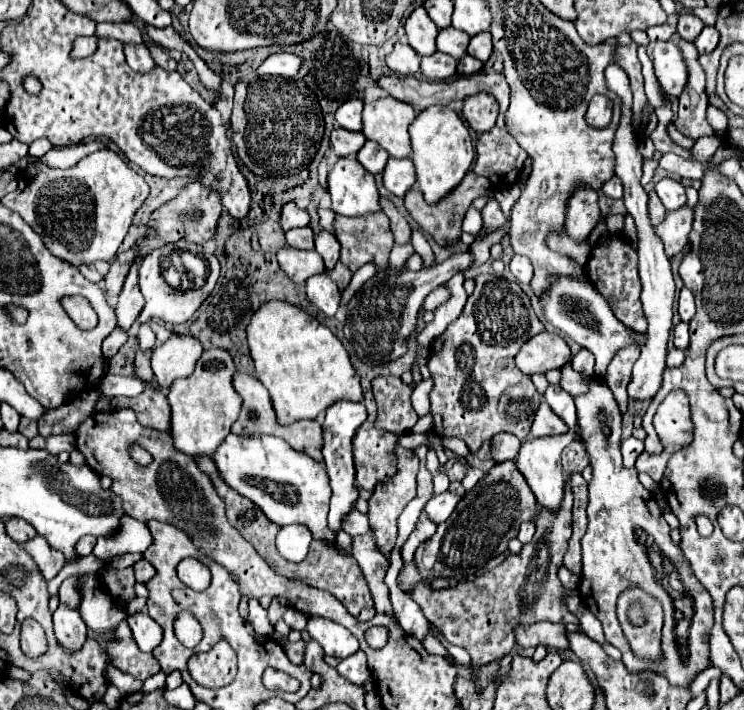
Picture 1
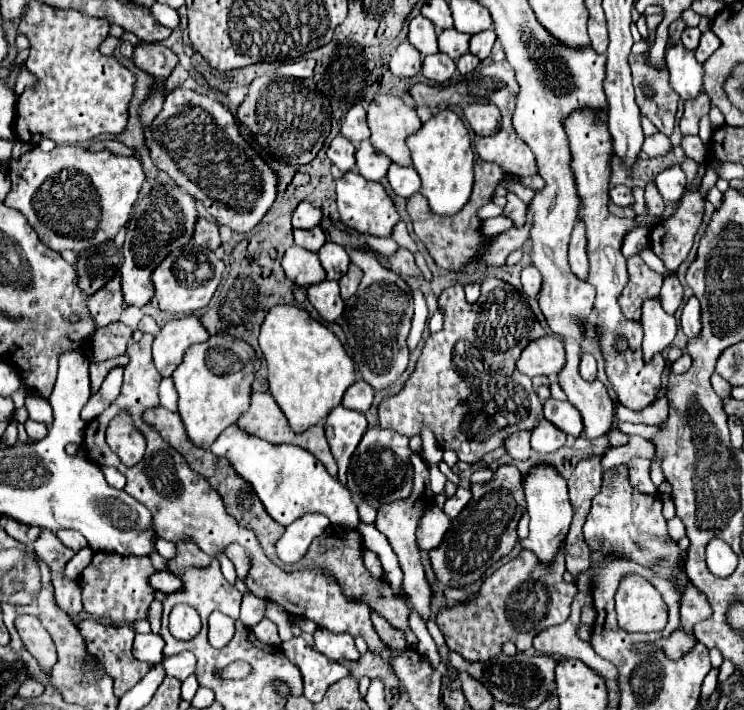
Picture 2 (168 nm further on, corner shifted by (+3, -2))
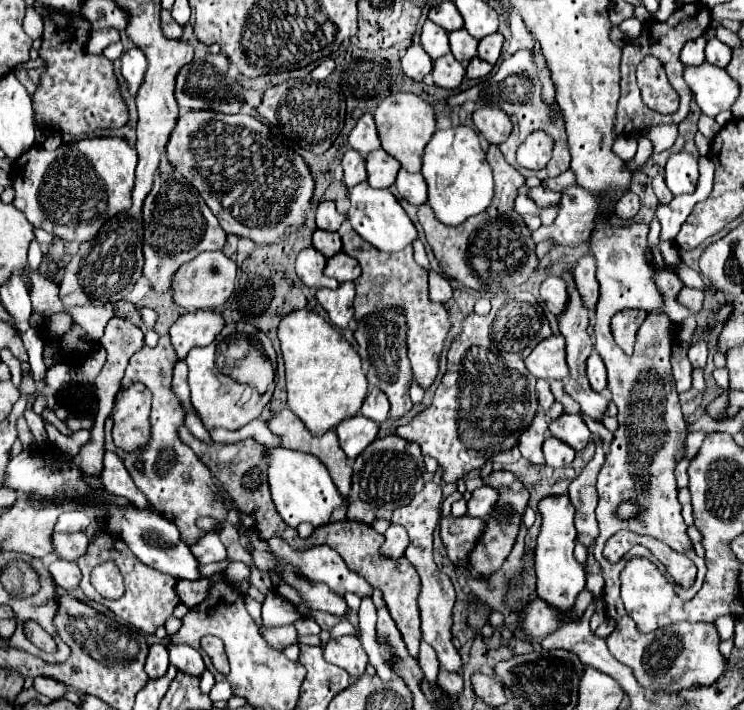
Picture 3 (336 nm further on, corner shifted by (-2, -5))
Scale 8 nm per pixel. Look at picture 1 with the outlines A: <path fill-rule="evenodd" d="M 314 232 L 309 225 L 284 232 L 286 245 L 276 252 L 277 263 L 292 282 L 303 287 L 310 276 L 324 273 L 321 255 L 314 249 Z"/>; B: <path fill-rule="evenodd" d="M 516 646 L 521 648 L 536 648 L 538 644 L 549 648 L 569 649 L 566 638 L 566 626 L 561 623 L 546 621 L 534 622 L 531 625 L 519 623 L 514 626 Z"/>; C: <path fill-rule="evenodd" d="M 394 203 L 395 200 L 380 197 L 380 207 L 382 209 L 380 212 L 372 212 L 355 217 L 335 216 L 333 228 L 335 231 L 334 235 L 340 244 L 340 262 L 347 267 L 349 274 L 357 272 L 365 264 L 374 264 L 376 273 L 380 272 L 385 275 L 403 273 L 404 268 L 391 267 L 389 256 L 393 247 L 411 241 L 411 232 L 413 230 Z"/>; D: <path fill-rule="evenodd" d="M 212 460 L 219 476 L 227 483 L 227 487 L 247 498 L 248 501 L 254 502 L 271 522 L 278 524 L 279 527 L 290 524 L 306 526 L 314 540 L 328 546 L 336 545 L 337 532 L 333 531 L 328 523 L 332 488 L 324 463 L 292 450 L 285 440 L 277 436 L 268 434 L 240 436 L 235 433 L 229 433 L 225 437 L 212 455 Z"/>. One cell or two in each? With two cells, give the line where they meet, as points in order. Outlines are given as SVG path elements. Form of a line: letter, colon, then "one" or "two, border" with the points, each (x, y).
A: two, border (286, 245), (298, 249), (313, 249)
B: one
C: two, border (383, 211), (388, 218), (395, 245)
D: one

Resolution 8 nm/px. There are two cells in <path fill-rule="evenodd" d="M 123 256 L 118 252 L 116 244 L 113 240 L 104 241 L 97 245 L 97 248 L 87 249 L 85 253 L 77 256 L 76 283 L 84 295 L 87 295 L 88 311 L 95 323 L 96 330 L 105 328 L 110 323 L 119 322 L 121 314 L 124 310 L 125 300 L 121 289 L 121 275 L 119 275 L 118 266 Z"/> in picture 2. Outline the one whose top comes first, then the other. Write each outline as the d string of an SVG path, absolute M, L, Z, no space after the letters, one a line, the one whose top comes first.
M113 240L104 241L97 248L79 254L75 265L77 287L84 295L92 296L119 275L120 260L123 256Z
M116 275L104 288L92 294L88 298L87 306L96 330L119 322L126 306L121 289L121 275Z

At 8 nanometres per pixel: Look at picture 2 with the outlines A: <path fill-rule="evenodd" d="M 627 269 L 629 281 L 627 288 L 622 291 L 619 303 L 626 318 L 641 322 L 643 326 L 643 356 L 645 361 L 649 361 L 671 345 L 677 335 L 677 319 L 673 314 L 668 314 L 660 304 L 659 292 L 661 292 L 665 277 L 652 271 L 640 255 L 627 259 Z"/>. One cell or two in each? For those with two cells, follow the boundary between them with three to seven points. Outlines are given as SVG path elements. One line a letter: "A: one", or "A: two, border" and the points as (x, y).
A: two, border (658, 297), (648, 299), (642, 305), (639, 321)

